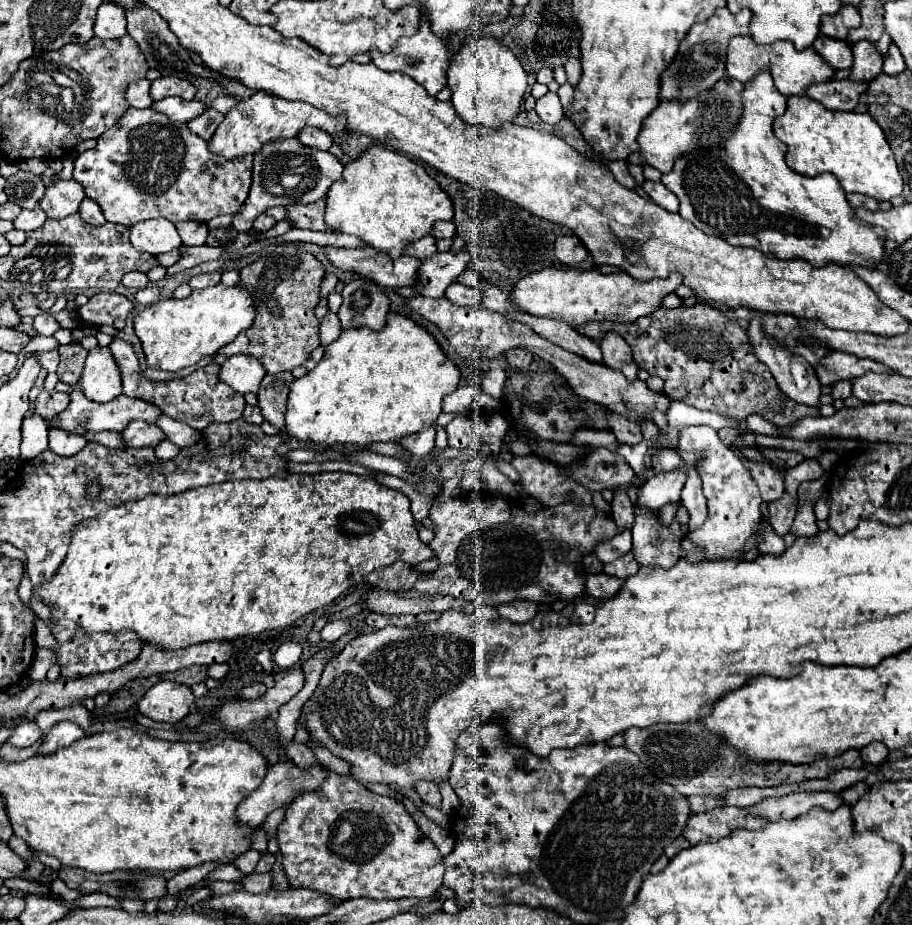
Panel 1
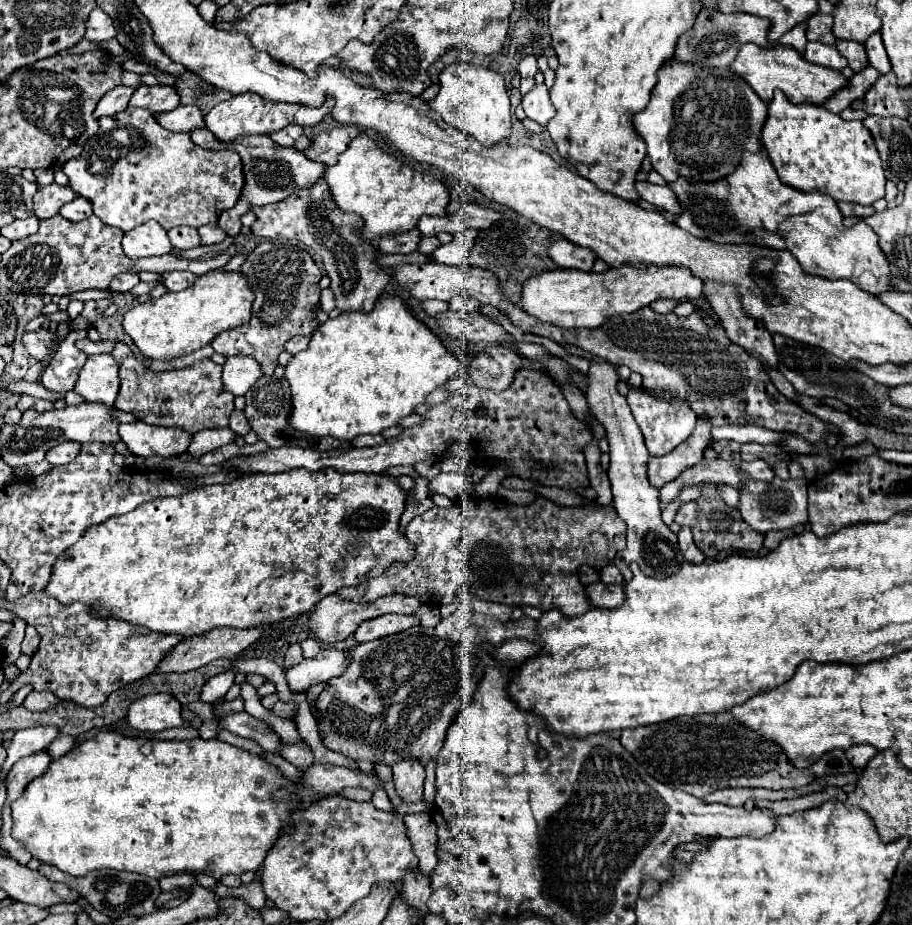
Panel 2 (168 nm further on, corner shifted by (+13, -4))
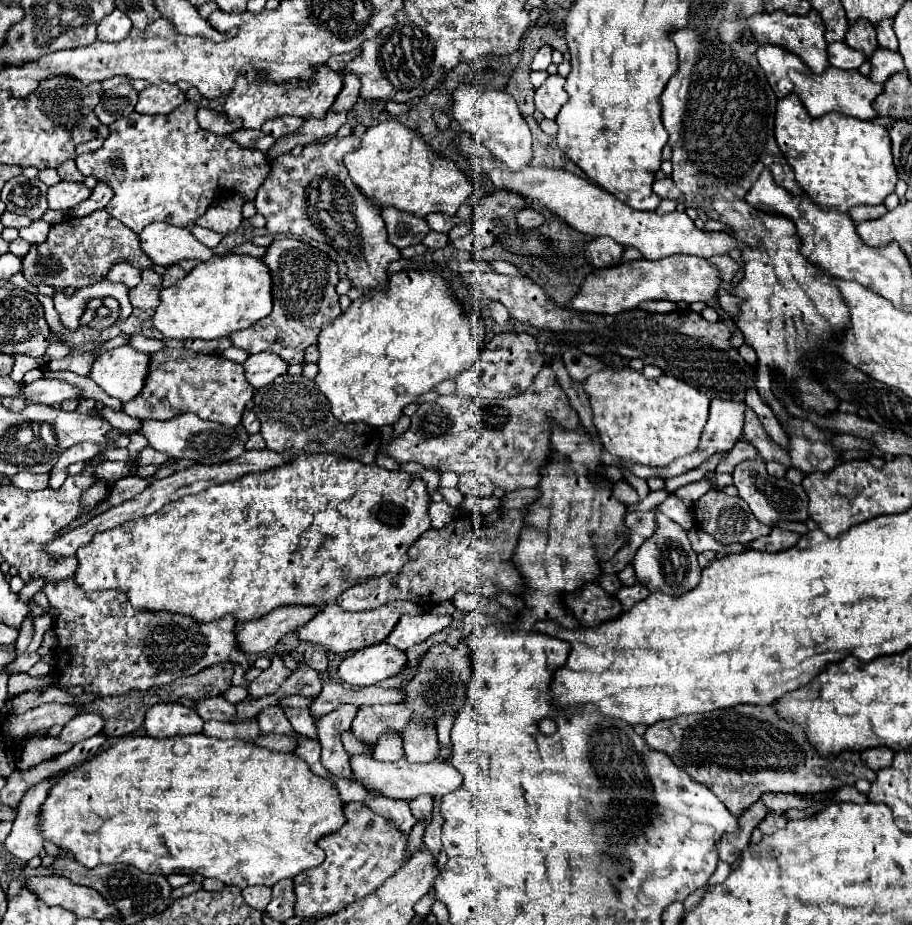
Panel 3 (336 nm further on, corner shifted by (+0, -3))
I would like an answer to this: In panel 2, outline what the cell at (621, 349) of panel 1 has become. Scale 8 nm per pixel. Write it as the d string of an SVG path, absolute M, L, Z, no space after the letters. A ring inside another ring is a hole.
M593 361L587 377L589 377L589 385L587 385L585 397L589 403L589 411L605 427L607 441L611 447L609 481L613 491L613 507L617 515L627 523L627 547L615 555L615 565L621 569L625 581L633 577L629 569L633 561L639 565L639 569L645 575L653 579L667 579L681 569L685 559L679 551L677 535L671 533L671 529L661 519L659 491L647 481L647 461L651 455L645 447L645 439L629 411L627 399L617 391L619 377L615 373L615 367L605 361Z

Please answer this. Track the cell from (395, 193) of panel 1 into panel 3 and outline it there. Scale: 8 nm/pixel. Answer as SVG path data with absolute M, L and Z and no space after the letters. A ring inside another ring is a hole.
M386 120L366 128L362 146L344 156L344 164L358 190L376 206L394 206L408 214L426 218L430 212L456 214L472 194L472 184L452 160L444 160L432 152L428 144L396 120Z

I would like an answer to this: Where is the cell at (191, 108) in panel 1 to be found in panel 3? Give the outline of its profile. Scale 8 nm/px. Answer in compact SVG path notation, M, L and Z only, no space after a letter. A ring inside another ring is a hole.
M198 108L196 120L198 120L200 128L204 128L212 134L218 134L218 136L224 136L224 134L230 134L230 132L238 130L238 126L230 126L230 122L226 122L226 116L222 112L208 110L208 108Z

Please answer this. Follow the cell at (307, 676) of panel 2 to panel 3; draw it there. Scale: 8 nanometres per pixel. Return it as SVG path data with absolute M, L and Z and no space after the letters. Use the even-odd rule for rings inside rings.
M372 644L346 656L340 666L340 678L350 686L372 686L402 670L406 654L390 644Z

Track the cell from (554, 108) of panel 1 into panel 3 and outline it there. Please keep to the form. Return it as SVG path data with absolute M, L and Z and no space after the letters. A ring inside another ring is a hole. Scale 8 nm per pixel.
M558 74L548 76L548 80L540 88L536 88L534 104L548 120L554 120L556 114L560 112L560 106L566 102L568 102L568 94L564 90L564 78L560 78Z

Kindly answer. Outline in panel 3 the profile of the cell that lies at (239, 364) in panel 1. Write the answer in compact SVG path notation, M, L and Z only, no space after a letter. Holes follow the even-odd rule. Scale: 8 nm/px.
M270 352L250 354L244 362L244 374L252 388L262 388L270 384L276 376L284 374L288 370L288 364Z

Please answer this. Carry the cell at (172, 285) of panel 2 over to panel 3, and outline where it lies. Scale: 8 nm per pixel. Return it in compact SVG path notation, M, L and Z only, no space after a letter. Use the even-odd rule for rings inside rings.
M182 260L182 262L174 264L174 266L168 266L166 274L162 276L162 278L164 278L162 286L174 286L178 280L182 280L182 278L184 278L194 266L198 266L198 264L200 264L200 260Z

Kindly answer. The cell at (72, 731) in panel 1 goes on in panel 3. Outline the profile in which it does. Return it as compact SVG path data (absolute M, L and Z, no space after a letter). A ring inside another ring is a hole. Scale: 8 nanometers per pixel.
M46 778L44 782L32 786L18 804L12 832L8 834L4 844L8 852L22 862L28 862L34 856L40 856L40 852L44 850L44 840L38 834L36 816L38 816L38 806L46 800L52 784L54 784L54 778Z

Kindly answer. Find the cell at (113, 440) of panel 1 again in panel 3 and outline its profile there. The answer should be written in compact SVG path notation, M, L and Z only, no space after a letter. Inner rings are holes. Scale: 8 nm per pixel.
M148 446L148 448L140 450L140 454L138 454L138 458L136 458L136 464L138 464L138 466L148 466L148 464L162 464L162 462L166 462L168 458L170 458L168 454L158 454L158 452L150 450L150 446Z

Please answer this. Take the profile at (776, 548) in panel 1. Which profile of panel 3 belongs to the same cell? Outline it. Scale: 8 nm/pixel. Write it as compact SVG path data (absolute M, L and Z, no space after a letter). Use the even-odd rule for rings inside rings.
M710 490L706 492L692 508L692 514L694 514L694 524L700 526L704 532L708 532L710 536L714 536L716 542L720 544L734 544L734 542L752 542L760 536L768 536L770 534L770 526L766 524L760 524L752 510L746 506L746 502L740 498L740 496L726 496L724 492L720 490Z

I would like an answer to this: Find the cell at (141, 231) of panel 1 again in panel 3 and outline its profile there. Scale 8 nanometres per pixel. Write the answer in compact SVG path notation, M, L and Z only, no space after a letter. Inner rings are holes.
M152 222L142 230L140 246L148 258L160 266L170 266L184 258L198 258L204 262L214 254L210 248L200 244L188 228L162 222Z

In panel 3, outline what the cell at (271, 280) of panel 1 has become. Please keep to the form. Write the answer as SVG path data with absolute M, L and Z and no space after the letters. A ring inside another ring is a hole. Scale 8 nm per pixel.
M294 238L274 240L266 248L262 260L272 276L272 314L258 320L250 328L236 330L234 334L230 334L232 346L248 354L272 352L288 364L300 364L304 348L316 344L322 326L332 324L340 316L338 294L334 290L338 284L338 266L324 252Z

